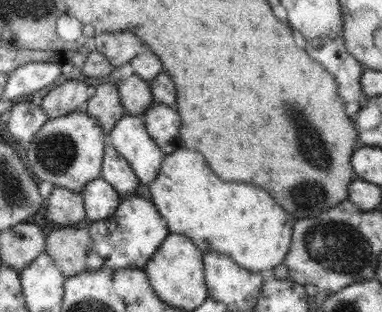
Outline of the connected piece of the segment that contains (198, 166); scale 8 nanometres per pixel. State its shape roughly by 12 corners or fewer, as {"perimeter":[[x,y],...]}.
{"perimeter":[[200,152],[148,184],[170,233],[252,272],[297,221],[262,188],[222,182]]}

